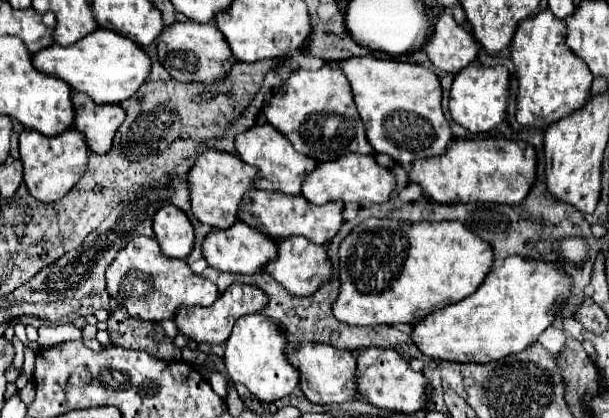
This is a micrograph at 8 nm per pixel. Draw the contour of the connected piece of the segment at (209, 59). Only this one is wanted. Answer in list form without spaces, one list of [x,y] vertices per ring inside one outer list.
[[[193,21],[175,23],[159,37],[159,61],[169,71],[169,75],[177,81],[185,83],[203,83],[213,85],[223,81],[231,73],[235,65],[235,57],[231,49],[227,49],[227,41],[217,25],[199,25]]]

